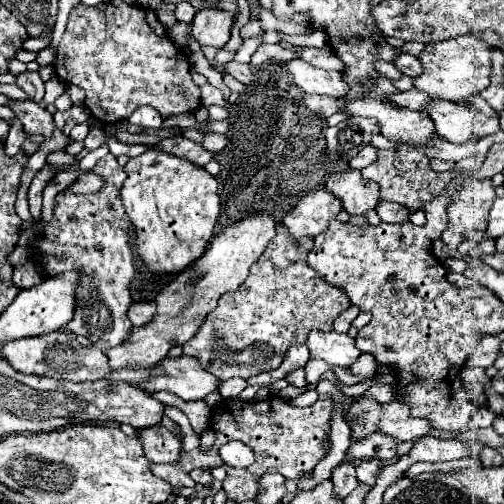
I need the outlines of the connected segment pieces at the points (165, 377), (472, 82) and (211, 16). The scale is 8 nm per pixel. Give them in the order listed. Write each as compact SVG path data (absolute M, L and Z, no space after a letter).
M180 356L176 360L172 358L164 358L160 360L158 366L150 368L150 378L142 384L132 384L132 386L138 386L142 388L144 392L148 394L154 394L154 392L172 392L176 396L180 396L182 400L202 400L206 394L218 390L218 378L212 376L210 372L206 372L204 368L200 368L198 360L196 358L190 358L190 356Z
M468 34L452 40L442 40L436 44L426 44L418 60L422 62L422 74L412 78L412 84L426 92L430 98L448 100L448 102L468 102L472 96L478 96L490 84L490 50L488 44L480 38Z
M216 8L198 10L192 20L192 36L200 42L200 46L224 48L226 42L230 40L234 20L236 20L234 14L228 10Z

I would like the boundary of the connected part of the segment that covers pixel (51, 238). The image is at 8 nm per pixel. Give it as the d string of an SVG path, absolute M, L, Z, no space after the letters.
M106 154L102 160L98 160L92 172L104 180L100 192L74 194L72 188L58 192L54 198L56 204L52 220L48 224L42 220L32 222L36 238L28 244L28 248L32 252L32 262L40 264L46 276L52 278L72 270L80 274L74 316L68 324L64 324L62 330L84 336L92 340L102 352L106 352L108 348L120 346L132 330L126 312L132 302L130 282L134 276L134 266L128 236L130 222L120 202L120 188L126 180L126 172L112 154Z

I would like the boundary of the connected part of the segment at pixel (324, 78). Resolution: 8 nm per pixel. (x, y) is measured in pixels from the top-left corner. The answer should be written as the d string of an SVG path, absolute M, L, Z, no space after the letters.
M300 58L290 60L290 62L278 62L278 64L286 66L286 70L294 76L294 84L302 88L306 94L344 98L346 92L350 92L350 86L344 82L340 72L314 68Z

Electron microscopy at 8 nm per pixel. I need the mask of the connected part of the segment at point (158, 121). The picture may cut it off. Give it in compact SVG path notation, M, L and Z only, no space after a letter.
M140 106L138 110L132 112L128 122L138 124L142 128L160 128L162 126L162 116L152 106Z

